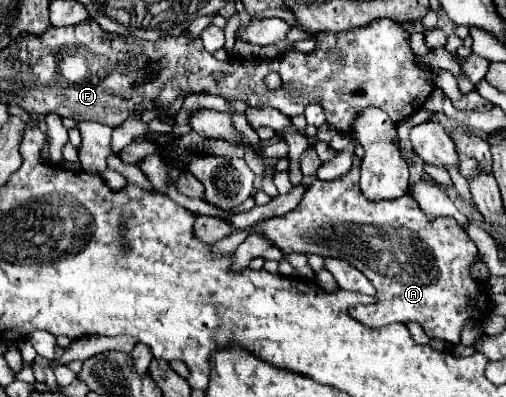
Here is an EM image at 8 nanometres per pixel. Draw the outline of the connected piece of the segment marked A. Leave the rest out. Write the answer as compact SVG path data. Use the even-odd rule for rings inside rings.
M353 165L347 175L335 181L313 181L293 211L261 221L253 225L251 231L267 235L283 251L283 255L289 255L291 251L315 253L321 257L347 259L355 265L377 289L377 301L373 305L351 309L351 315L361 319L367 327L383 327L395 321L415 321L431 339L439 337L449 343L459 343L463 323L473 317L483 319L489 311L489 299L483 285L473 281L469 275L467 259L477 257L477 247L469 239L467 231L453 217L429 219L411 195L391 201L369 201L359 187L359 165Z

